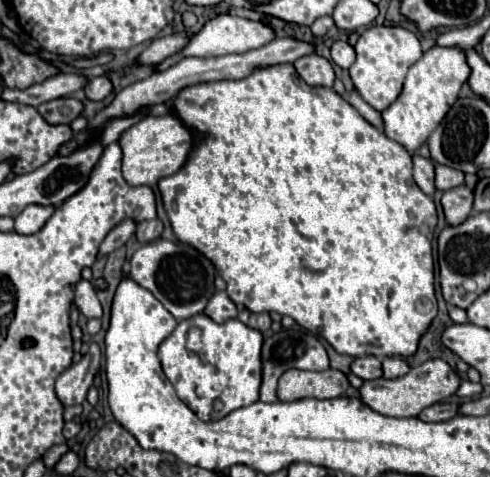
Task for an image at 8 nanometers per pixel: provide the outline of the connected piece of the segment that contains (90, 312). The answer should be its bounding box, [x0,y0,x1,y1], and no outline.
[74,281,102,319]

